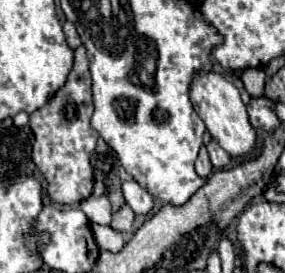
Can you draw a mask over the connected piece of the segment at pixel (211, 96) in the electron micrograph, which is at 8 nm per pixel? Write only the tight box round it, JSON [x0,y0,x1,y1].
[190,73,256,157]

